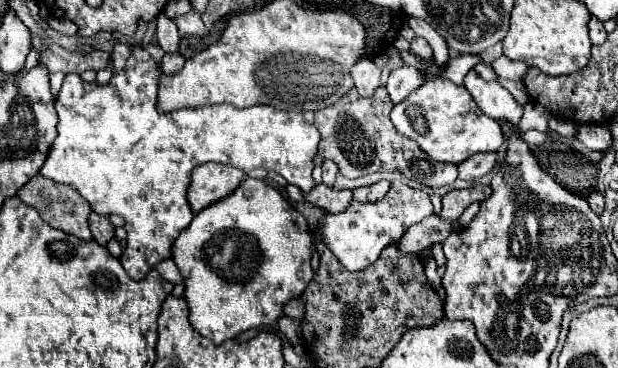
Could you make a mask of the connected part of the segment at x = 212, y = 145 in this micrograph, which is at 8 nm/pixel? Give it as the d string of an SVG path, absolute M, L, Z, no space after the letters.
M142 47L134 49L124 71L114 73L108 85L84 83L80 75L70 73L64 77L62 89L56 99L58 111L58 137L50 147L46 161L40 169L42 177L76 189L100 215L116 213L126 221L127 238L122 267L126 273L140 281L160 261L172 257L172 245L178 235L190 225L192 211L186 201L186 187L190 171L196 165L214 161L242 171L266 169L276 171L288 183L308 193L316 183L312 179L312 159L318 151L320 133L308 125L298 111L282 111L270 105L254 105L250 109L236 109L232 105L214 105L198 109L178 109L160 113L156 109L156 95L160 85L160 67Z

